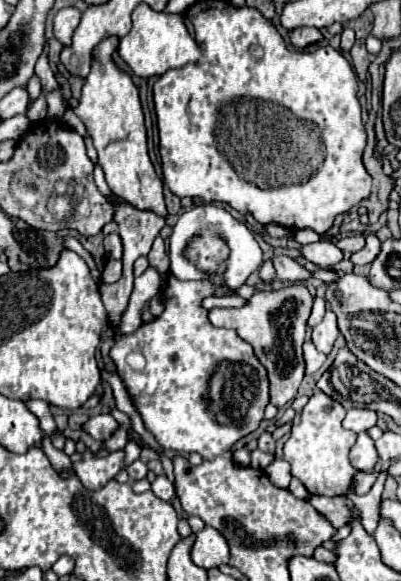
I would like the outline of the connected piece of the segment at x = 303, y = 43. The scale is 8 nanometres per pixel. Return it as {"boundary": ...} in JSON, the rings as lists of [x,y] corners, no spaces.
{"boundary":[[[298,27],[290,33],[290,43],[298,49],[306,49],[308,45],[312,45],[320,39],[322,39],[322,33],[316,27]]]}

